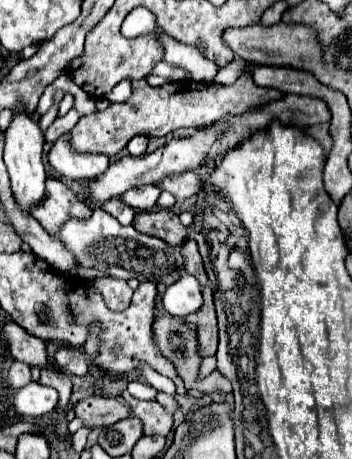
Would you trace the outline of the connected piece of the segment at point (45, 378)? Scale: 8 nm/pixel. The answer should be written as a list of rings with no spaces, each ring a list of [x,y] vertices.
[[[46,368],[46,370],[42,370],[42,374],[40,374],[40,384],[52,386],[52,388],[58,390],[58,394],[60,394],[58,406],[60,406],[62,410],[70,404],[72,382],[70,382],[70,378],[68,378],[64,372],[60,372],[60,370],[48,370],[48,368]]]

